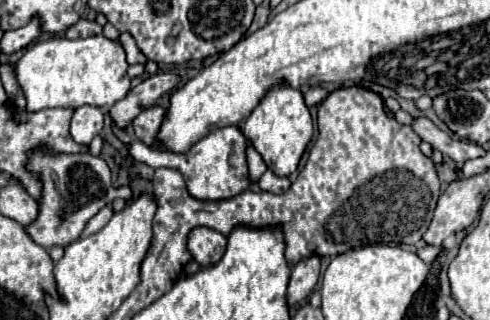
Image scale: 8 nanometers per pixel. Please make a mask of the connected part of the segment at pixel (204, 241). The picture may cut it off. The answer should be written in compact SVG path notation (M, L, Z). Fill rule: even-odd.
M196 227L188 235L188 249L202 269L216 265L224 251L228 239L210 227Z

